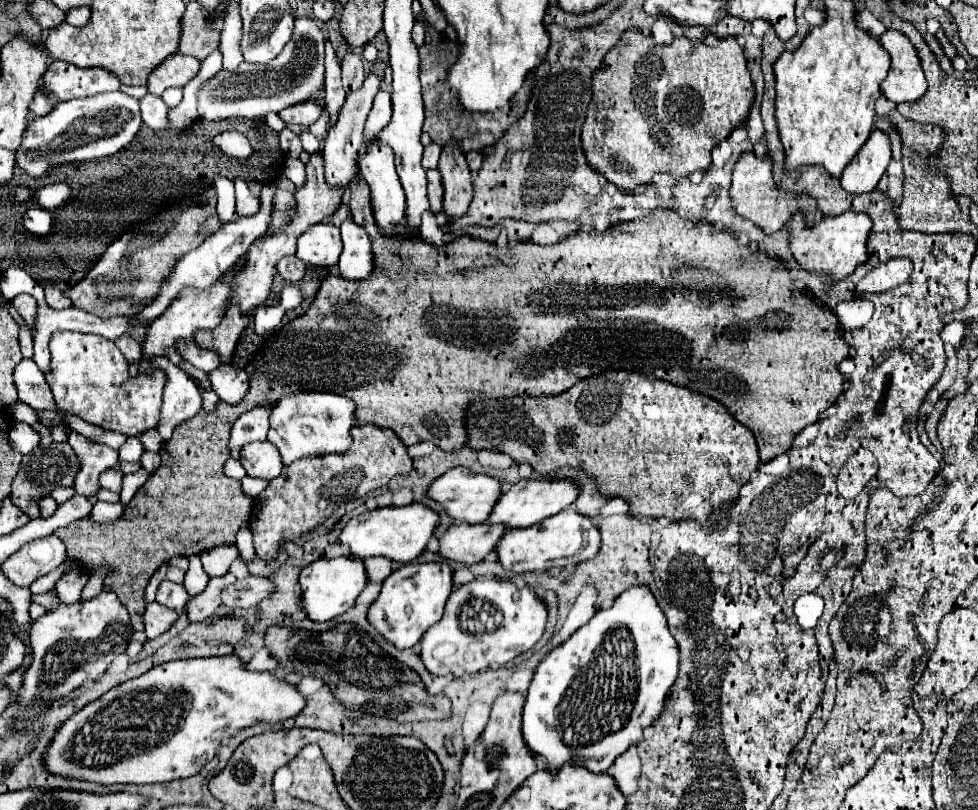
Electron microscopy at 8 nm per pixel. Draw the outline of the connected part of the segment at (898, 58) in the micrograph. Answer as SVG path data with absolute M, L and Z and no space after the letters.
M886 31L880 43L892 57L888 77L882 81L882 95L894 103L920 99L926 93L926 79L912 41L904 33Z

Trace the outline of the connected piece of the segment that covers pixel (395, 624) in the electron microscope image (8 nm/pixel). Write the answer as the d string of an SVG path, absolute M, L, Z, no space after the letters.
M446 561L402 565L382 583L378 599L370 605L368 619L398 649L410 649L422 639L428 627L442 617L444 603L452 593L452 587L452 569Z

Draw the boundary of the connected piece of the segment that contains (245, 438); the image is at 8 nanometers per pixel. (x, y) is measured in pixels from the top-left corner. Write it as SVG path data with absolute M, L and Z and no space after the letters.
M254 407L252 411L238 417L230 431L230 449L240 451L240 447L244 447L244 443L266 441L268 415L270 415L268 407Z

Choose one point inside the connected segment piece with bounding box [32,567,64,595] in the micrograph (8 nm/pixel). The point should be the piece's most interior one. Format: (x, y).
(46, 583)

